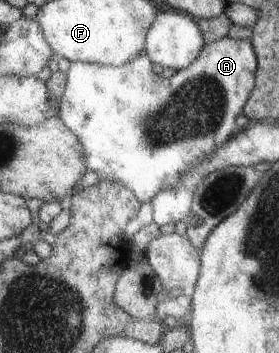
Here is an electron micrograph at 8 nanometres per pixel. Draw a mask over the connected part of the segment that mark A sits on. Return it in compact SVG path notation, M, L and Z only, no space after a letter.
M235 33L203 45L199 55L169 79L155 75L151 65L143 52L119 66L71 61L64 73L63 92L56 106L56 117L73 133L83 151L85 172L93 173L97 183L119 183L140 203L151 199L161 189L173 187L181 171L195 169L203 159L209 159L225 139L234 135L235 118L241 114L253 90L258 70L248 39Z

